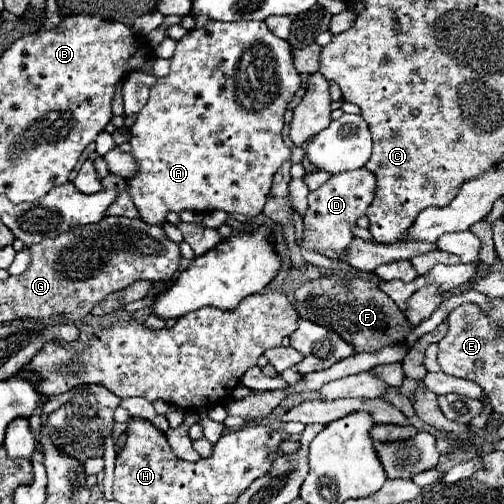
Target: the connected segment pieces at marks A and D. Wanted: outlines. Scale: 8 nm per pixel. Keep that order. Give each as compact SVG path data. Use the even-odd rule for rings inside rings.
M209 22L203 28L185 34L177 42L177 50L171 58L171 72L165 78L159 78L155 82L147 104L141 108L135 124L131 126L129 144L131 144L131 156L135 158L135 164L137 164L137 172L133 176L125 178L125 188L127 188L129 196L133 198L141 220L151 226L161 226L167 222L169 212L183 212L183 210L193 210L193 212L225 210L231 214L245 214L245 216L261 214L265 198L271 190L273 174L281 168L281 164L285 160L291 158L291 148L285 146L285 142L281 138L281 130L285 124L283 114L287 110L287 104L291 102L291 98L299 86L301 86L301 78L299 78L297 70L293 68L289 42L273 36L265 22Z
M359 168L351 172L333 174L325 184L309 192L309 208L303 216L301 246L313 252L345 250L349 242L353 242L355 238L353 228L357 228L357 220L365 216L365 210L373 202L373 196L375 196L375 178L373 174L369 174L369 170Z

